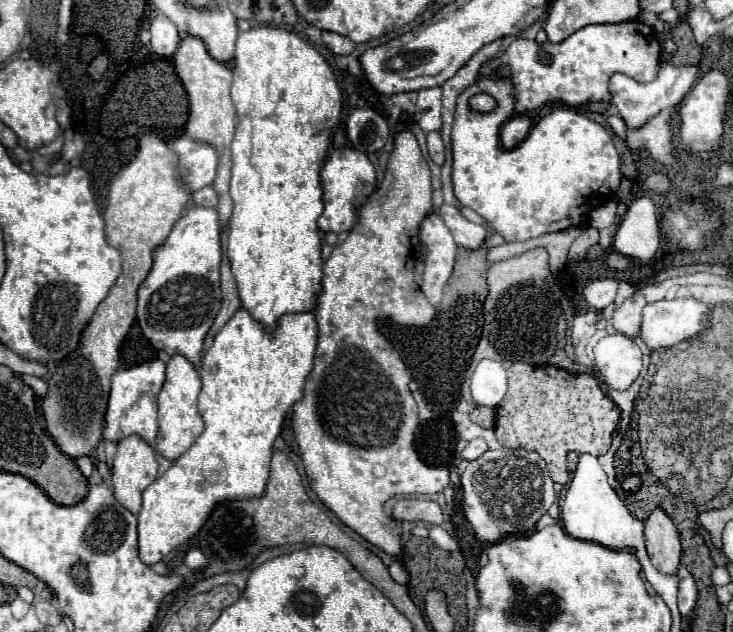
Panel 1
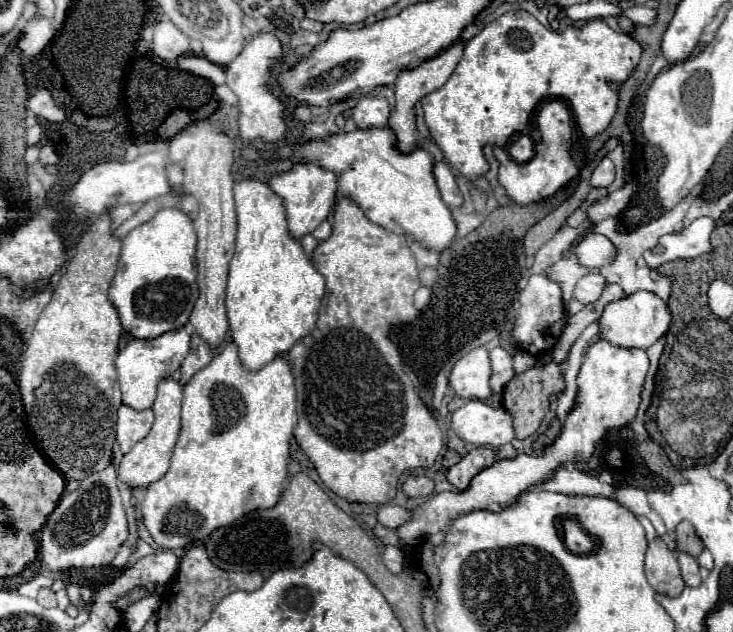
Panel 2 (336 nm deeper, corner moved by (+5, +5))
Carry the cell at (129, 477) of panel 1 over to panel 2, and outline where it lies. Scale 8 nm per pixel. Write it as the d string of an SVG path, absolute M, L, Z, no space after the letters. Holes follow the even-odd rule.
M122 405L118 409L118 423L116 423L116 441L120 445L120 451L126 455L134 443L144 439L152 427L154 413L152 409L146 411L134 411L128 405Z

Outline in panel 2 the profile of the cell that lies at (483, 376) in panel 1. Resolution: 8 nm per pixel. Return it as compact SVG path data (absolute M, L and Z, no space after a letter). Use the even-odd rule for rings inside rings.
M476 347L454 365L450 375L450 387L458 397L484 401L492 395L490 377L490 353L486 351L486 347Z

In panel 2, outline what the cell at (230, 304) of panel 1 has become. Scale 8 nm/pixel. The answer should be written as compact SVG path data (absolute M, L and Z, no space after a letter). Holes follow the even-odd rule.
M194 333L192 339L190 339L190 353L182 361L182 369L180 369L182 371L182 379L180 379L180 383L188 383L190 377L198 369L206 367L212 361L212 357L214 357L214 349L210 349L210 345L206 345L206 341L202 341L202 337L198 337Z

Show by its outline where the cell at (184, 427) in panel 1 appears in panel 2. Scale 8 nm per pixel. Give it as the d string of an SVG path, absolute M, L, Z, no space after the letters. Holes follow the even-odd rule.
M162 379L158 383L156 401L152 405L154 425L152 425L150 433L142 441L138 441L130 449L128 455L122 457L122 463L118 467L118 475L124 483L128 483L128 487L148 487L150 483L164 477L166 471L170 469L170 459L172 459L172 453L174 453L174 447L178 441L178 433L182 429L180 407L182 407L182 383L178 383L174 379Z

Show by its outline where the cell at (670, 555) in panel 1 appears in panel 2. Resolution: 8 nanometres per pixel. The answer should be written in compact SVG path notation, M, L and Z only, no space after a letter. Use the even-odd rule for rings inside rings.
M660 537L648 543L646 577L648 577L648 583L654 587L654 591L670 595L670 597L682 593L684 589L676 553L670 551L668 545Z

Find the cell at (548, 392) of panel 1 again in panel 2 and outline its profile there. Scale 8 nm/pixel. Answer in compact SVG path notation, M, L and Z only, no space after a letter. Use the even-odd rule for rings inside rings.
M550 361L542 367L532 367L532 369L528 369L524 373L518 373L510 379L510 383L504 387L503 407L514 419L516 439L528 439L530 435L534 435L538 431L544 415L548 413L550 399L564 393L564 389L566 389L564 373L562 373L560 363L556 363L556 361Z

